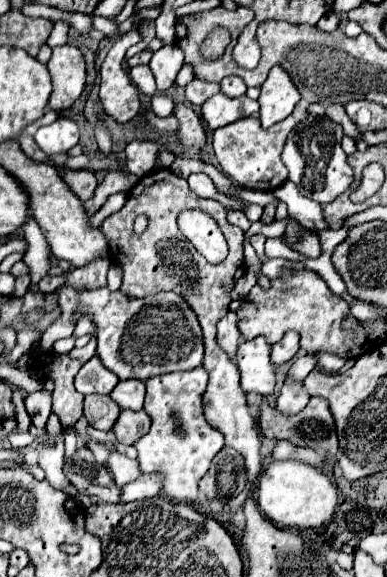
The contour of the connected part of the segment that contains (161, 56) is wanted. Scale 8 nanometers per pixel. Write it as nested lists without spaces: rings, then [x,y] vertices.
[[[165,45],[153,53],[149,67],[155,75],[157,89],[163,93],[173,85],[179,69],[183,67],[183,51],[177,45]]]

